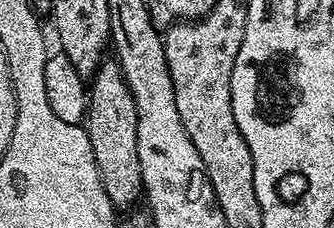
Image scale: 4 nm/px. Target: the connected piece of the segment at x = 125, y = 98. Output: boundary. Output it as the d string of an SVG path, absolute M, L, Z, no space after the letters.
M113 58L103 59L102 65L94 71L89 81L84 127L92 142L92 154L96 158L96 170L100 170L100 182L104 182L104 190L115 209L126 210L134 206L129 204L134 204L137 200L139 203L143 191L140 154L136 154L136 102L132 98L132 90L128 90L128 82L124 82L124 74L117 60Z

